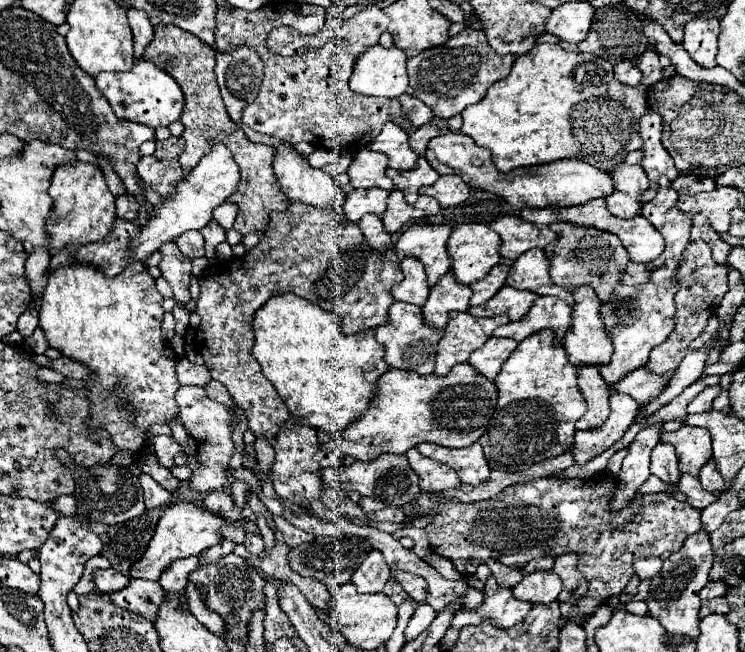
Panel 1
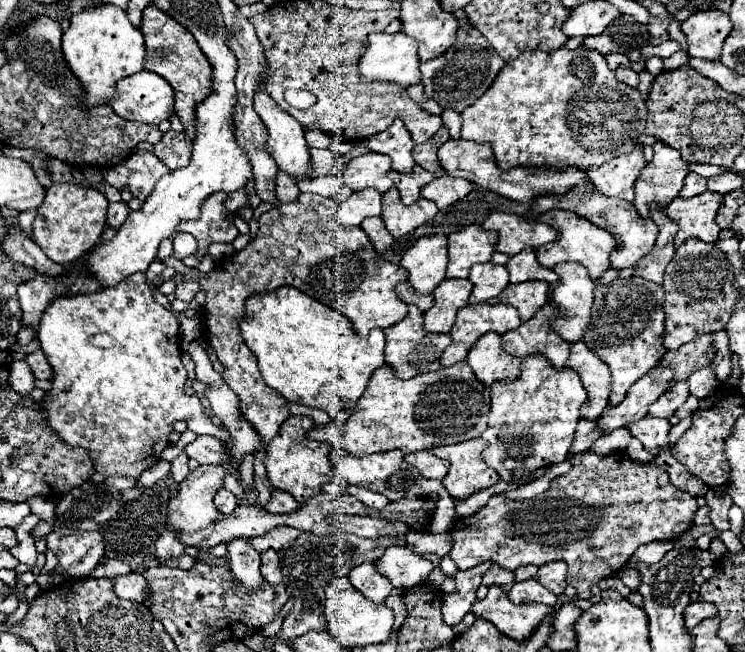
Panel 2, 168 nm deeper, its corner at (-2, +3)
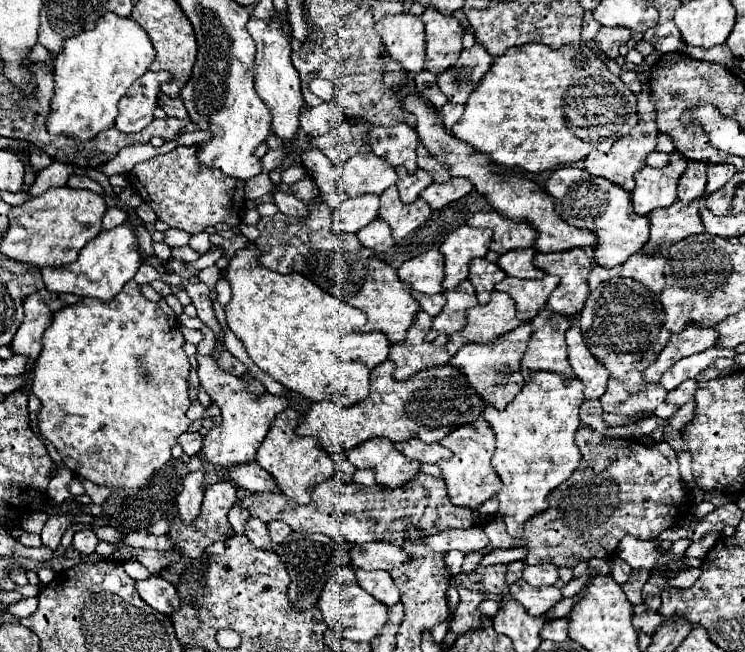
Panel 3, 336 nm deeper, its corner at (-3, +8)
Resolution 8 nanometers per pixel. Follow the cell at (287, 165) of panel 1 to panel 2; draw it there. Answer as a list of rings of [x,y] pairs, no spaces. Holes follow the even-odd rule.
[[[265,68],[261,72],[261,84],[257,86],[257,92],[255,92],[255,112],[259,114],[259,118],[263,120],[263,124],[267,126],[269,130],[269,138],[267,138],[267,152],[275,158],[279,170],[287,172],[289,176],[295,176],[295,178],[309,178],[309,170],[311,170],[311,164],[309,164],[309,146],[305,144],[305,130],[303,126],[291,116],[287,114],[285,110],[281,110],[281,106],[277,108],[275,100],[265,92],[265,82],[271,74],[271,68]]]

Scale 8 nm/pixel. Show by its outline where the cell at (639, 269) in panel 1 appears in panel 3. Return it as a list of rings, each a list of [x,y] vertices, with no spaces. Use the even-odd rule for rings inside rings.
[[[594,263],[594,265],[592,265],[592,271],[590,271],[590,277],[588,277],[588,285],[590,285],[590,289],[596,289],[602,281],[610,279],[610,277],[612,277],[612,275],[616,275],[618,271],[620,271],[620,267],[604,269],[604,267],[600,267],[598,263]]]

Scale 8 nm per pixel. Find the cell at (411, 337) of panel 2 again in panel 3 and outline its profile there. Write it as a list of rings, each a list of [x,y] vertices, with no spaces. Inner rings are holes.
[[[418,311],[412,327],[408,331],[406,341],[390,345],[388,359],[396,363],[394,379],[404,381],[404,379],[412,377],[414,373],[418,373],[420,369],[448,363],[450,355],[444,347],[448,341],[448,335],[438,335],[438,339],[434,339],[430,343],[424,341],[431,325],[432,317],[426,315],[424,311]]]

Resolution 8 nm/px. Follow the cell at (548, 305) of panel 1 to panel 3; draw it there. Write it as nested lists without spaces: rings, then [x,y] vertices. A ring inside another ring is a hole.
[[[544,307],[528,323],[532,325],[532,335],[522,355],[524,377],[528,379],[532,371],[554,371],[562,373],[564,377],[572,377],[574,373],[566,359],[564,341],[564,333],[570,327],[570,321],[562,315],[554,315],[554,311]]]

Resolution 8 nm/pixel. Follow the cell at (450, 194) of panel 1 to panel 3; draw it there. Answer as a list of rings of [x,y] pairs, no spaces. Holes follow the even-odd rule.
[[[452,177],[446,183],[432,183],[426,187],[420,197],[430,203],[433,210],[444,208],[446,205],[459,200],[474,189],[474,185],[468,179],[462,177]]]

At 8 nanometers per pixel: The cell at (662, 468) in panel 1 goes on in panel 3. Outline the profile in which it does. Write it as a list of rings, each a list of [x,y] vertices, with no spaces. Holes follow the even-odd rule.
[[[612,277],[590,291],[586,309],[580,315],[580,329],[592,355],[610,371],[608,389],[600,399],[602,409],[626,417],[638,415],[638,419],[654,417],[656,407],[666,401],[666,390],[660,384],[644,383],[642,371],[658,359],[658,353],[670,339],[670,331],[664,327],[664,309],[658,295],[646,291],[642,283],[634,283],[632,279]]]

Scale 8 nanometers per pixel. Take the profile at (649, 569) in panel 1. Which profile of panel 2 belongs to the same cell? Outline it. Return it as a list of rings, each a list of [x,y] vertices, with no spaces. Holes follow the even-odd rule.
[[[657,540],[657,542],[649,542],[645,546],[639,546],[637,552],[631,556],[629,566],[633,566],[633,562],[645,562],[645,564],[653,564],[659,558],[665,556],[665,552],[669,552],[673,548],[673,544],[669,540]]]

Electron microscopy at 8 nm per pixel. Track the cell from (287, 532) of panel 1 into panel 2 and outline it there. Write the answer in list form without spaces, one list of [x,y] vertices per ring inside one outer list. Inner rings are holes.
[[[277,526],[271,532],[267,532],[261,538],[253,538],[251,544],[255,546],[257,552],[263,552],[265,548],[273,548],[273,550],[281,550],[285,544],[293,542],[299,536],[299,530],[289,528],[289,526]]]

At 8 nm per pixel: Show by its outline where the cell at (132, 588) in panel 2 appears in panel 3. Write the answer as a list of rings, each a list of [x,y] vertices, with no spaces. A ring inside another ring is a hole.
[[[150,575],[148,579],[136,581],[136,591],[142,597],[142,601],[146,601],[150,607],[154,607],[164,615],[170,615],[180,605],[174,585],[166,583],[162,575]]]

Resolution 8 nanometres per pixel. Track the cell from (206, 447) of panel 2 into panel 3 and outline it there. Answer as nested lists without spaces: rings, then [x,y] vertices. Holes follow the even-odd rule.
[[[184,433],[178,437],[178,443],[184,447],[186,455],[196,455],[202,449],[202,435],[200,433]]]

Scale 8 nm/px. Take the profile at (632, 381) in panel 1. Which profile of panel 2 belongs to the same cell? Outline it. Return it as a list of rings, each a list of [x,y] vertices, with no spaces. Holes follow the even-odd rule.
[[[701,334],[695,340],[687,342],[679,350],[669,350],[661,364],[669,364],[673,368],[675,378],[673,380],[687,380],[695,370],[709,366],[715,356],[713,346],[713,334]]]

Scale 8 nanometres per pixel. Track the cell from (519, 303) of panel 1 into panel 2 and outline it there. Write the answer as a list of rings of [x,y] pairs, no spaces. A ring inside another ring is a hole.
[[[521,282],[521,284],[507,284],[507,288],[489,300],[489,304],[509,304],[519,310],[521,322],[527,322],[537,308],[545,304],[545,290],[549,290],[549,284],[545,282]]]

